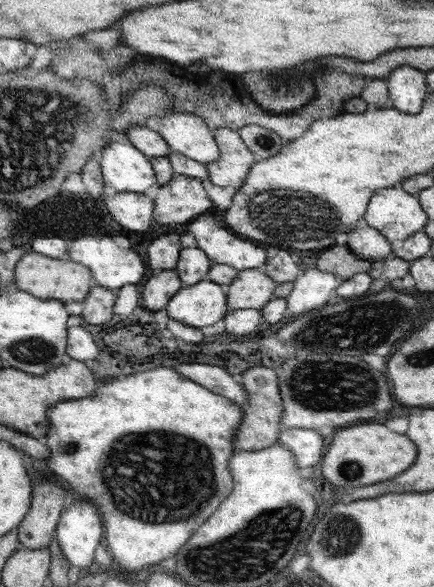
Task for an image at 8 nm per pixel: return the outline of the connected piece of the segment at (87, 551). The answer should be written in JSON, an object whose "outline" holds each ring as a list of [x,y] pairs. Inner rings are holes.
{"outline":[[[76,501],[74,505],[67,509],[61,517],[61,523],[57,527],[57,542],[64,554],[64,557],[70,561],[71,568],[92,567],[94,563],[94,554],[98,543],[102,541],[104,533],[104,521],[100,514],[100,509],[90,502]]]}

